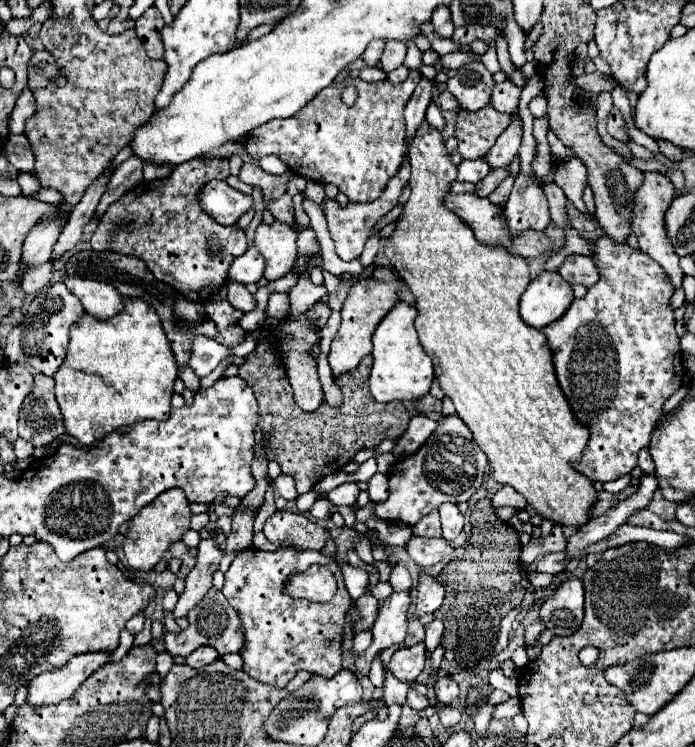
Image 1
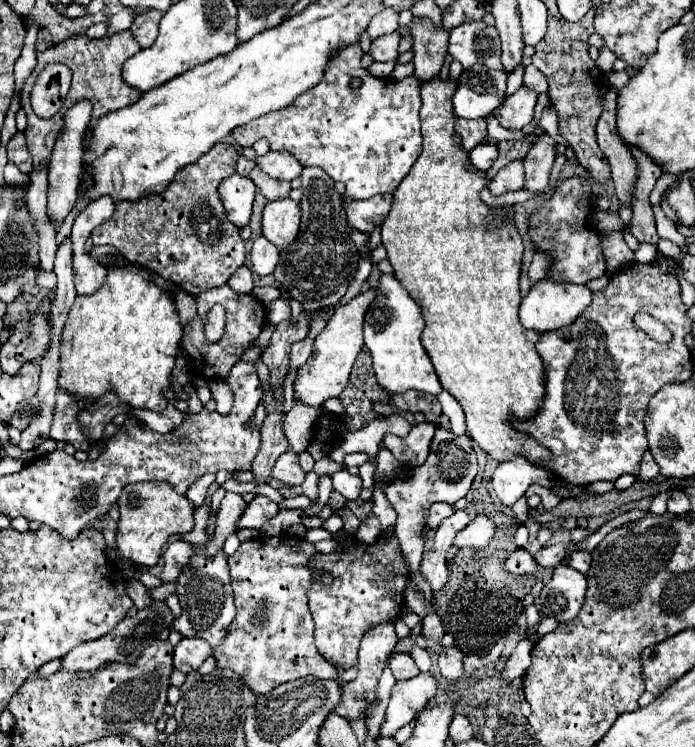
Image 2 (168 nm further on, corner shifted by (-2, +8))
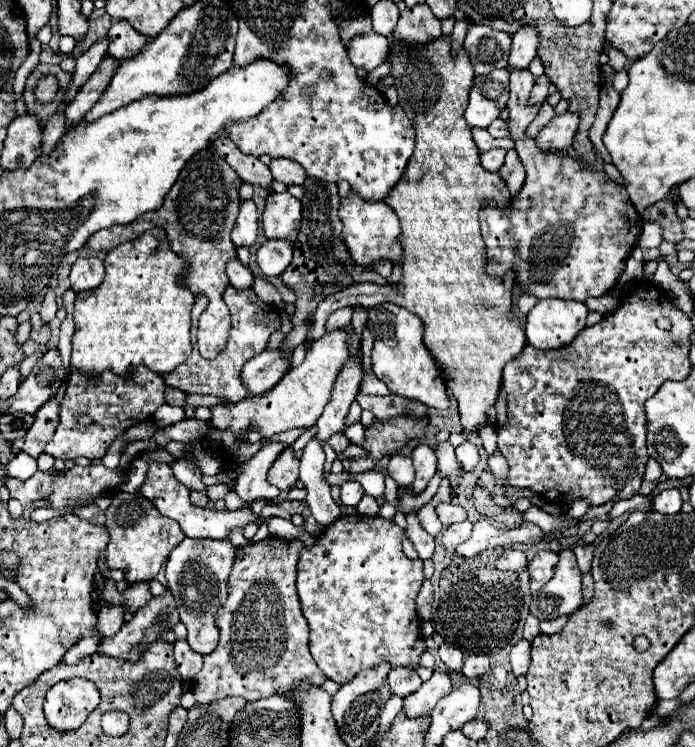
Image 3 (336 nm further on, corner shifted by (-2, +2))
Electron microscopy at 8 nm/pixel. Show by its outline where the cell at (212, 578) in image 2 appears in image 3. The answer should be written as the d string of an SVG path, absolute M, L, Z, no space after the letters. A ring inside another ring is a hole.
M184 538L170 554L166 562L166 580L168 588L172 590L180 620L188 628L188 644L198 654L210 654L218 646L218 628L214 624L214 612L224 604L228 590L228 576L234 562L236 548L230 540L224 538L224 542L216 542L212 538Z

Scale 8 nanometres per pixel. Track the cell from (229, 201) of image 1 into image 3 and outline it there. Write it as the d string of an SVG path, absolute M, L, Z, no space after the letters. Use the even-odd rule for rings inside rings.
M248 200L242 202L240 206L240 214L232 230L232 242L236 248L252 246L256 242L256 236L258 236L258 212L256 212L256 204Z

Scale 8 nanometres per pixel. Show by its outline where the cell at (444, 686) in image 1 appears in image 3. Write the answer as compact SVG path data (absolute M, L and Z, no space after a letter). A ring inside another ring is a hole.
M444 642L444 644L440 644L438 654L440 654L442 664L444 664L448 670L452 670L452 672L460 672L464 656L462 656L462 652L460 652L456 646L452 646L450 642Z

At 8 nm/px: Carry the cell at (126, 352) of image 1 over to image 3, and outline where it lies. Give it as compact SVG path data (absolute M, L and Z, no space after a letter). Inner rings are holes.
M152 228L138 238L112 248L104 260L106 276L102 284L90 292L78 292L74 304L76 332L72 338L72 366L86 374L100 374L112 370L120 376L128 374L130 366L144 364L150 370L164 374L180 366L190 358L190 310L194 306L194 294L186 286L188 260L168 246L168 238L162 228Z

